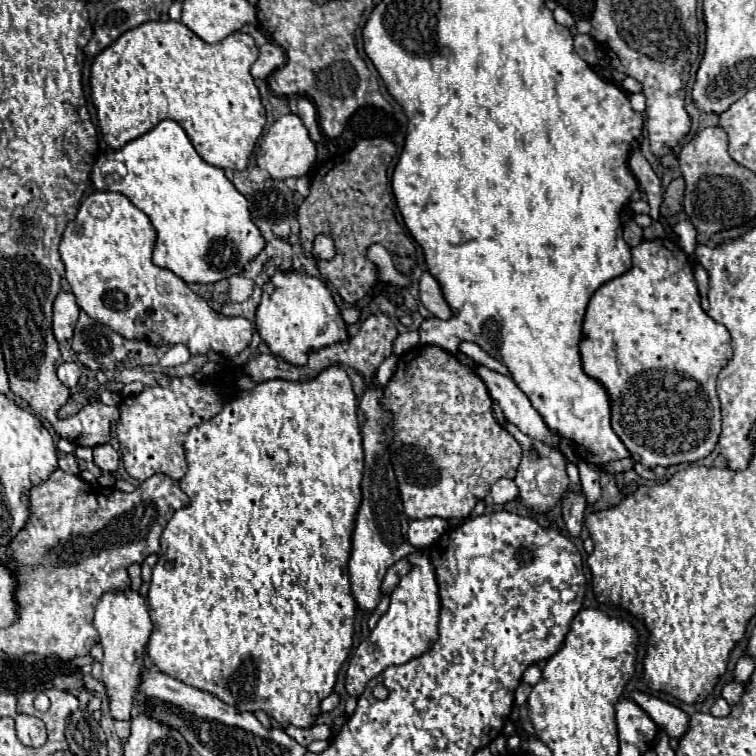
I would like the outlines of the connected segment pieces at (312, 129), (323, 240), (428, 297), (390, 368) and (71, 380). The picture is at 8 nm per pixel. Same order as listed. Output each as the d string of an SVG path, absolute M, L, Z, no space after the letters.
M301 97L301 99L297 101L297 109L299 109L299 117L301 117L303 125L307 125L307 131L309 131L311 141L319 143L319 139L321 139L321 131L319 131L317 119L315 119L315 107L313 107L313 103L311 103L309 99Z
M319 235L319 237L315 239L315 251L317 251L319 255L323 255L323 259L329 259L329 253L331 253L331 257L333 257L333 243L331 243L331 237Z
M427 271L421 275L421 281L419 281L419 293L421 293L421 301L423 305L439 319L449 319L453 316L443 293L441 293L441 287L437 283L437 279Z
M392 354L383 361L376 372L375 383L377 383L377 385L385 386L389 382L389 379L391 379L395 372L398 360L399 358Z
M63 363L59 369L57 369L57 375L59 379L67 385L67 387L75 387L79 377L81 377L81 367L77 363Z

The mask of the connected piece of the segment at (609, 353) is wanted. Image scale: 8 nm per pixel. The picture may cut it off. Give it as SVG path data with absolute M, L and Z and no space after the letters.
M653 239L653 241L641 241L637 247L631 249L633 255L633 267L623 273L621 277L615 277L611 281L607 281L605 285L601 285L595 295L591 297L589 305L587 305L587 313L585 313L585 321L583 321L583 339L581 339L581 361L583 361L583 371L599 381L605 389L607 395L611 397L611 427L617 433L617 437L623 441L623 445L629 449L631 457L641 463L643 467L669 467L669 465L679 465L679 463L693 463L697 459L707 457L717 441L719 441L719 433L721 433L721 411L719 411L719 399L717 399L717 391L715 391L715 381L719 371L727 365L727 361L733 357L731 351L731 337L729 331L715 323L699 305L699 291L697 291L697 283L693 277L693 267L687 259L687 255L683 253L683 249L669 241L669 239Z

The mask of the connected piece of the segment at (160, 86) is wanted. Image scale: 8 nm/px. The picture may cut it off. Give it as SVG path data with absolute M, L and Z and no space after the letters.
M147 21L135 29L125 31L115 43L95 55L91 63L91 101L97 109L97 121L105 143L113 149L119 149L153 129L159 121L173 119L185 129L187 137L205 163L219 169L243 171L265 127L265 109L249 73L249 67L257 55L259 49L255 41L251 35L241 31L225 37L215 45L199 39L181 21Z

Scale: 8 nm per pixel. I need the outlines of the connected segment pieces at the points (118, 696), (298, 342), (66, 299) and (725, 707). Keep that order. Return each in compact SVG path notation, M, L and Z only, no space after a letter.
M131 589L105 593L95 609L95 629L99 633L99 643L103 647L103 685L109 695L109 715L115 721L129 721L135 693L141 683L141 669L145 659L145 647L151 635L151 619L143 597Z
M297 269L275 273L275 277L267 281L257 307L255 327L271 353L291 365L305 365L309 353L337 341L347 341L347 325L341 319L339 307L335 305L327 285Z
M61 291L53 303L53 335L59 343L69 341L73 337L77 315L79 305L75 303L73 293Z
M717 697L717 699L713 701L709 713L711 713L713 717L725 717L725 715L729 715L729 703L727 703L723 697Z

